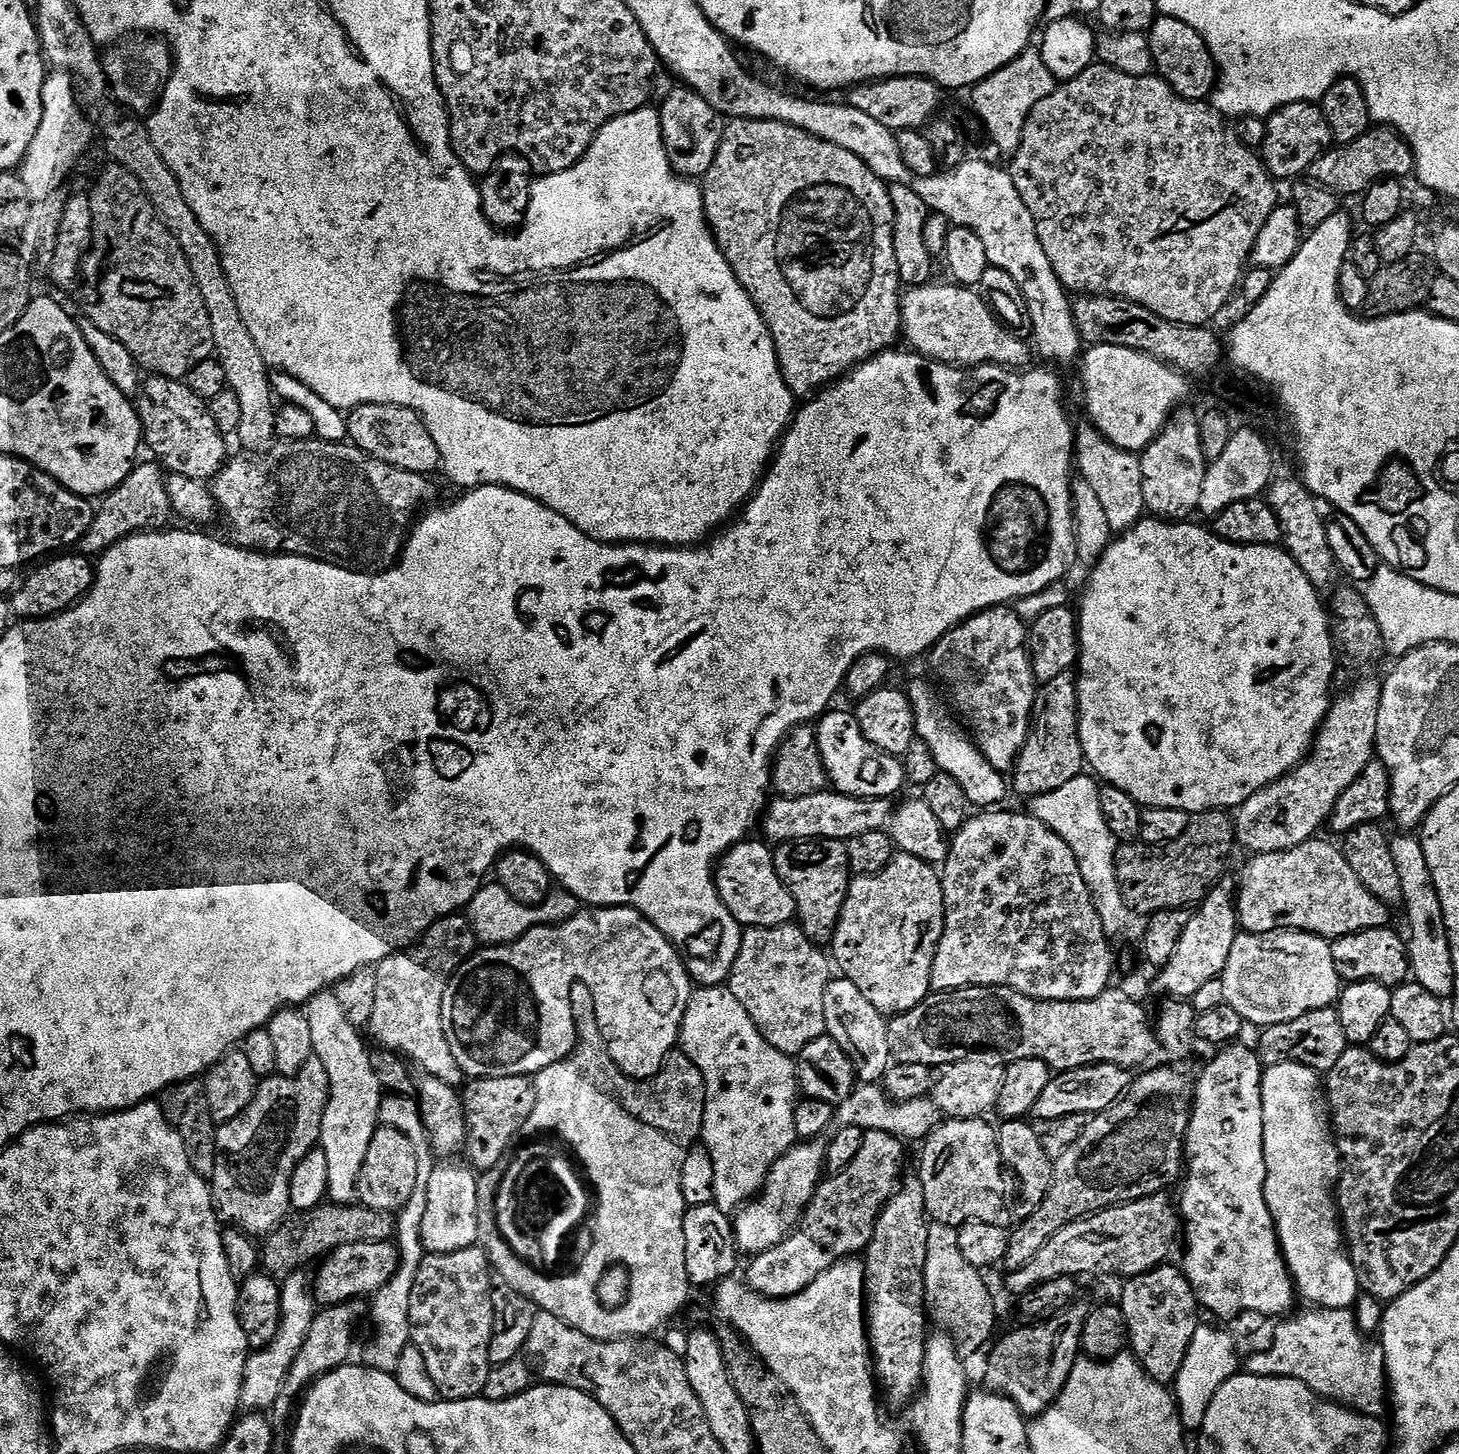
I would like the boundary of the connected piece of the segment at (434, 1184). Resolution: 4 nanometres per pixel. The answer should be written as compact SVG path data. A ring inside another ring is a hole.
M433 1167L426 1190L426 1214L422 1217L422 1242L428 1254L446 1254L477 1243L478 1186L477 1173L471 1167Z

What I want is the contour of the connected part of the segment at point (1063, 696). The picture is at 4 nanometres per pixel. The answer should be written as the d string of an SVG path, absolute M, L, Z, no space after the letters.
M1072 672L1058 674L1051 682L1039 685L1032 707L1032 723L1016 765L1010 773L1010 784L1020 796L1031 798L1050 794L1058 786L1066 786L1082 775L1086 768L1080 741L1080 699L1076 689L1078 680Z

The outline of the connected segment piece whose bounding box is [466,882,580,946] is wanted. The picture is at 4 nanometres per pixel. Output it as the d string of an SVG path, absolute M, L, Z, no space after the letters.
M488 882L481 886L471 902L469 902L466 915L477 941L484 946L497 944L512 944L522 938L531 928L548 927L551 924L560 924L568 921L580 910L578 900L563 890L553 892L537 908L528 908L520 902L514 902L506 890L495 882Z

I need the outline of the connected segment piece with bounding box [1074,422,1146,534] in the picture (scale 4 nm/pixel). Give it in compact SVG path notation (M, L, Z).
M1084 422L1074 432L1074 464L1078 469L1079 479L1090 482L1094 494L1098 494L1113 533L1123 534L1142 519L1146 509L1142 494L1142 466L1137 453L1114 446L1101 434L1099 428Z

